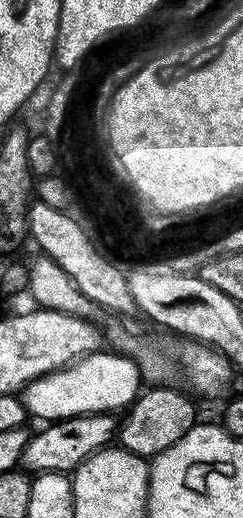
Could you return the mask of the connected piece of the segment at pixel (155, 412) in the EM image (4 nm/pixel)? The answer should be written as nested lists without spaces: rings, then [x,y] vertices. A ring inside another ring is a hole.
[[[153,385],[148,388],[150,391],[142,390],[125,413],[128,413],[125,419],[123,417],[119,423],[120,446],[146,461],[163,453],[163,449],[171,449],[179,437],[187,437],[190,429],[199,422],[197,407],[192,403],[194,400],[184,390],[176,391],[169,386]]]

